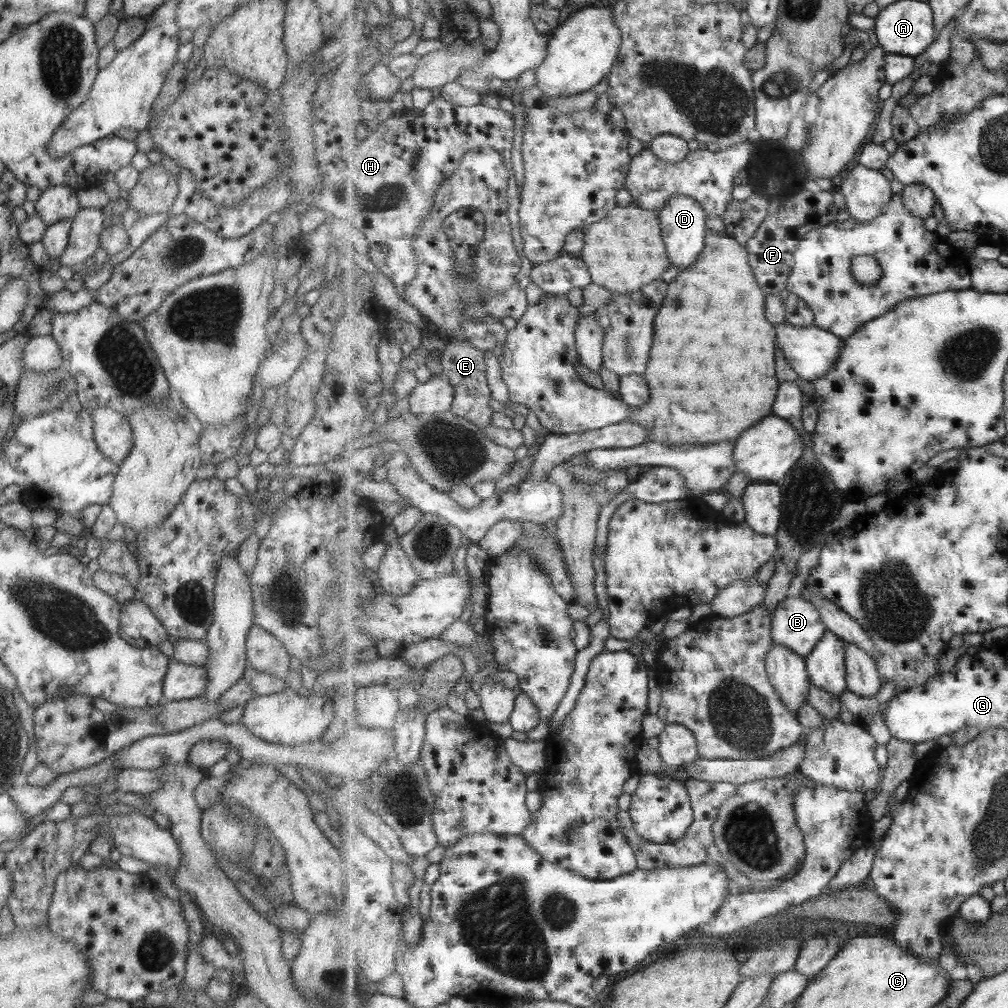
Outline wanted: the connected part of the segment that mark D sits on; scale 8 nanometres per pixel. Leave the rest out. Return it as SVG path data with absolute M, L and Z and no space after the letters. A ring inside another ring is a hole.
M684 194L673 195L666 200L664 207L658 213L661 219L662 232L665 244L668 246L668 255L673 265L681 271L697 262L703 252L708 233L708 214L704 206L692 196Z

